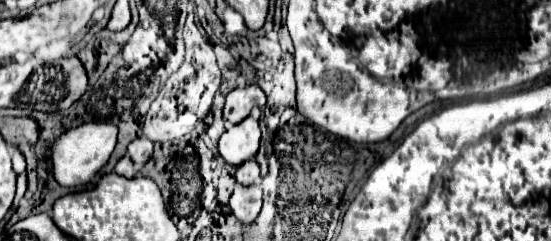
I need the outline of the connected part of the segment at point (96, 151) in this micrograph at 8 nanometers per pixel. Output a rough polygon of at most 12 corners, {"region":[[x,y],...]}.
{"region":[[84,122],[50,144],[54,180],[86,186],[106,166],[118,128]]}

